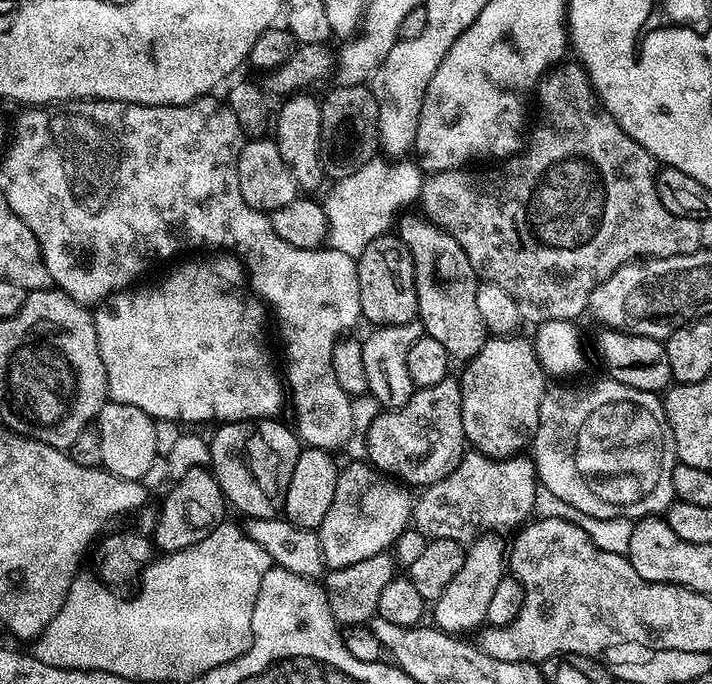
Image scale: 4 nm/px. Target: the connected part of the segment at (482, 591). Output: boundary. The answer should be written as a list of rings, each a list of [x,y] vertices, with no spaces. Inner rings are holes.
[[[481,533],[467,547],[460,570],[455,574],[450,585],[433,603],[435,627],[449,634],[462,634],[476,626],[481,627],[486,622],[487,607],[495,587],[506,574],[504,568],[504,544],[497,533]]]

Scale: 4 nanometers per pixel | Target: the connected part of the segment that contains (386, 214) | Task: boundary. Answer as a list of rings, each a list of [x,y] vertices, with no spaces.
[[[377,156],[361,170],[330,186],[332,188],[322,202],[328,222],[329,247],[358,258],[371,240],[385,235],[391,229],[391,222],[393,225],[396,215],[404,210],[400,208],[414,204],[419,199],[424,174],[413,159],[408,159]]]

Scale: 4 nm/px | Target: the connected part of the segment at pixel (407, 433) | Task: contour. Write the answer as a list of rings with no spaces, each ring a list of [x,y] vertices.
[[[449,378],[438,382],[438,386],[416,388],[412,397],[399,410],[381,411],[374,418],[367,435],[367,459],[372,467],[380,469],[381,472],[408,486],[437,484],[460,465],[460,459],[466,451],[464,427],[462,426],[462,390],[459,379]]]

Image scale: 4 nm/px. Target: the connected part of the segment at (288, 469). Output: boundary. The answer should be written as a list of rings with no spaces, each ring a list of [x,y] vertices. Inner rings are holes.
[[[276,418],[267,420],[234,420],[219,425],[211,444],[210,471],[216,477],[225,501],[232,504],[244,515],[244,518],[261,520],[277,518],[283,513],[286,502],[286,490],[290,486],[290,477],[294,475],[294,462],[302,450],[301,441],[291,427],[288,428]]]

